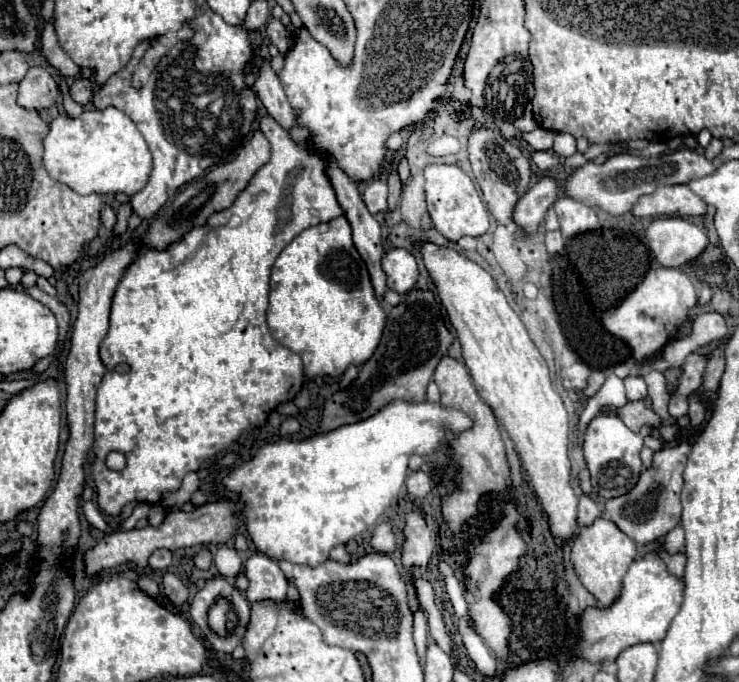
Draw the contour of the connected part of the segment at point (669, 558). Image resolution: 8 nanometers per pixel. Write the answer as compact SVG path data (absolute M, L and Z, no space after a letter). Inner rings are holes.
M662 544L656 546L658 554L662 554L662 558L666 558L666 566L670 566L670 574L678 574L678 578L684 578L684 568L686 568L686 554L678 552L678 554L668 554Z

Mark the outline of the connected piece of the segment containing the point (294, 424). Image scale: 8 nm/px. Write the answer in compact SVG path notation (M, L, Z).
M286 418L280 426L281 436L292 436L300 431L300 423L296 418Z

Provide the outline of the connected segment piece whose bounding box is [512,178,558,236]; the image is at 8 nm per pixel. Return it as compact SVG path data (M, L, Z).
M544 178L536 182L520 200L518 206L514 208L514 222L518 224L520 230L524 230L526 236L536 234L538 224L544 220L546 210L554 204L558 198L558 184L552 178Z

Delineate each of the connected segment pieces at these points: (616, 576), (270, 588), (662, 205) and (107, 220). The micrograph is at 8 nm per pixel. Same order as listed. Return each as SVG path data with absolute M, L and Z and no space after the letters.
M596 518L590 526L580 526L580 532L572 540L570 560L572 560L572 566L574 566L580 582L598 600L598 604L610 606L616 600L616 596L620 594L622 578L624 578L630 562L634 562L636 552L638 550L636 550L634 540L630 540L626 534L622 534L622 530L618 530L618 526L614 522L610 522L608 518Z
M262 552L252 554L244 564L244 574L250 580L246 596L250 602L256 600L284 600L288 590L288 580L282 574L278 562Z
M686 184L662 186L652 196L642 196L640 202L632 208L632 214L638 218L652 216L704 216L706 202L698 198Z
M102 204L102 210L100 210L100 222L102 222L108 230L112 230L112 226L116 224L116 214L114 214L112 206Z

